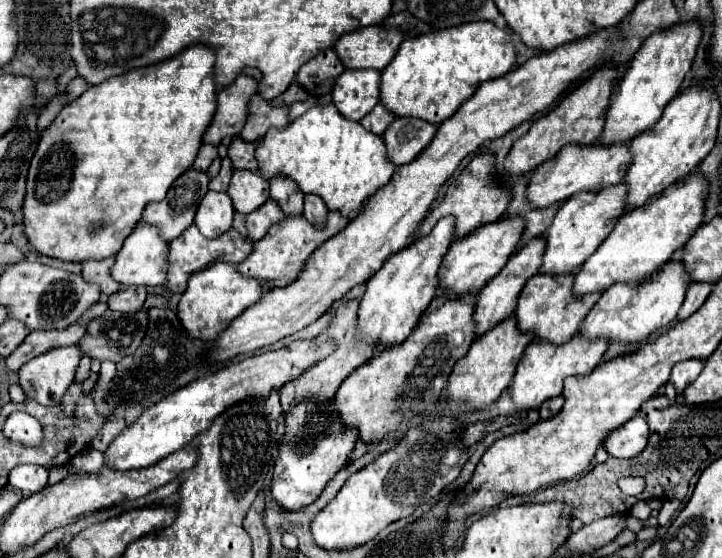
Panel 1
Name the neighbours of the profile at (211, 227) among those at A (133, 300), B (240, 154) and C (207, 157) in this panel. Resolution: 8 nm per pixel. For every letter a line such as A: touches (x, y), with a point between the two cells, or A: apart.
A: apart
B: apart
C: apart

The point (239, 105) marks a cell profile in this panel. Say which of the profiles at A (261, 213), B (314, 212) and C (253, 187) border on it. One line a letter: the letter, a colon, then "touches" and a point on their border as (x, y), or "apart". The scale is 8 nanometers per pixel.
A: apart
B: apart
C: apart

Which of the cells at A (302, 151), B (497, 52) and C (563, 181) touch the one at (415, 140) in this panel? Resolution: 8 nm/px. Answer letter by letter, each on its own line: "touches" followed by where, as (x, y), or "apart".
A: touches (387, 151)
B: touches (418, 117)
C: apart

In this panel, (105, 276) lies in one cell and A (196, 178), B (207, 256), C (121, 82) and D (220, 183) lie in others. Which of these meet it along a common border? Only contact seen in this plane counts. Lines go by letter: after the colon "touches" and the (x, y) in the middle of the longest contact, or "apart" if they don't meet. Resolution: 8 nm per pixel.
A: apart
B: apart
C: touches (98, 259)
D: apart

